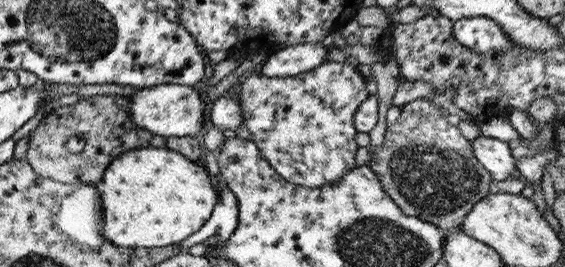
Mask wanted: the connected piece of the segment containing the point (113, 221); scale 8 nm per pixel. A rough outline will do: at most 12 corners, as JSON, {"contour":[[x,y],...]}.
{"contour":[[168,148],[116,157],[95,186],[119,248],[178,244],[218,193]]}

